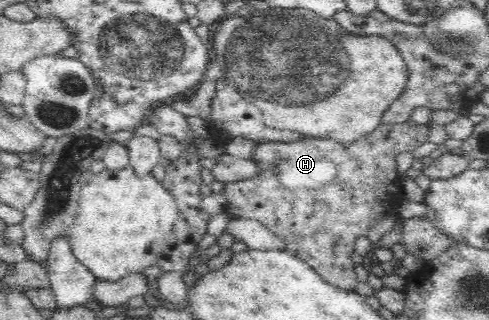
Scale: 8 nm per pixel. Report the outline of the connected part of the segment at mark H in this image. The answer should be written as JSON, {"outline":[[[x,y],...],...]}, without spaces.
{"outline":[[[381,124],[369,135],[353,141],[339,143],[337,139],[305,137],[297,142],[263,142],[257,146],[252,159],[261,173],[255,179],[230,182],[223,190],[227,200],[223,212],[230,219],[256,219],[277,237],[285,241],[283,251],[300,258],[310,265],[327,282],[351,291],[358,284],[355,274],[356,264],[351,255],[355,249],[355,239],[367,236],[369,227],[377,219],[385,217],[394,207],[395,195],[391,188],[399,185],[400,175],[397,157],[405,151],[411,153],[427,141],[429,125],[385,125]]]}

